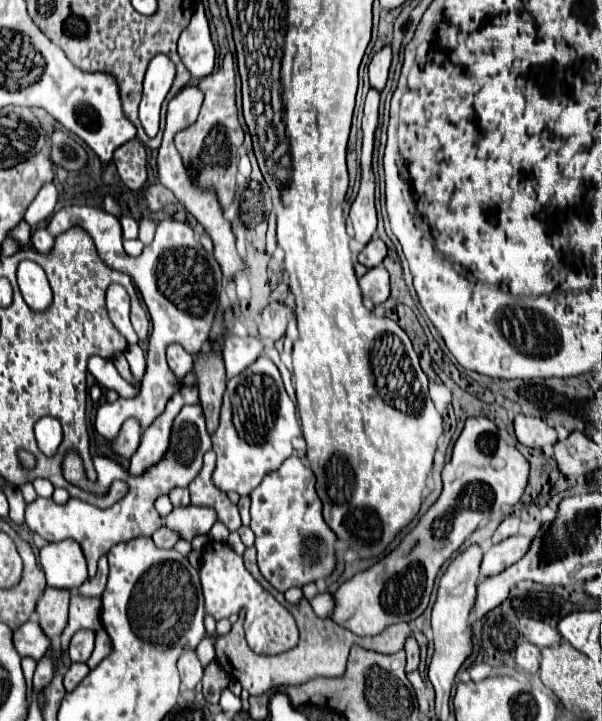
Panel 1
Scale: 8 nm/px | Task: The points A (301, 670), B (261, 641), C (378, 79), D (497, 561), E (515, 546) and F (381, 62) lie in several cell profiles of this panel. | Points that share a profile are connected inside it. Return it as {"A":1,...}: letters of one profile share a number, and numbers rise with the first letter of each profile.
{"A":1,"B":2,"C":3,"D":4,"E":4,"F":3}

